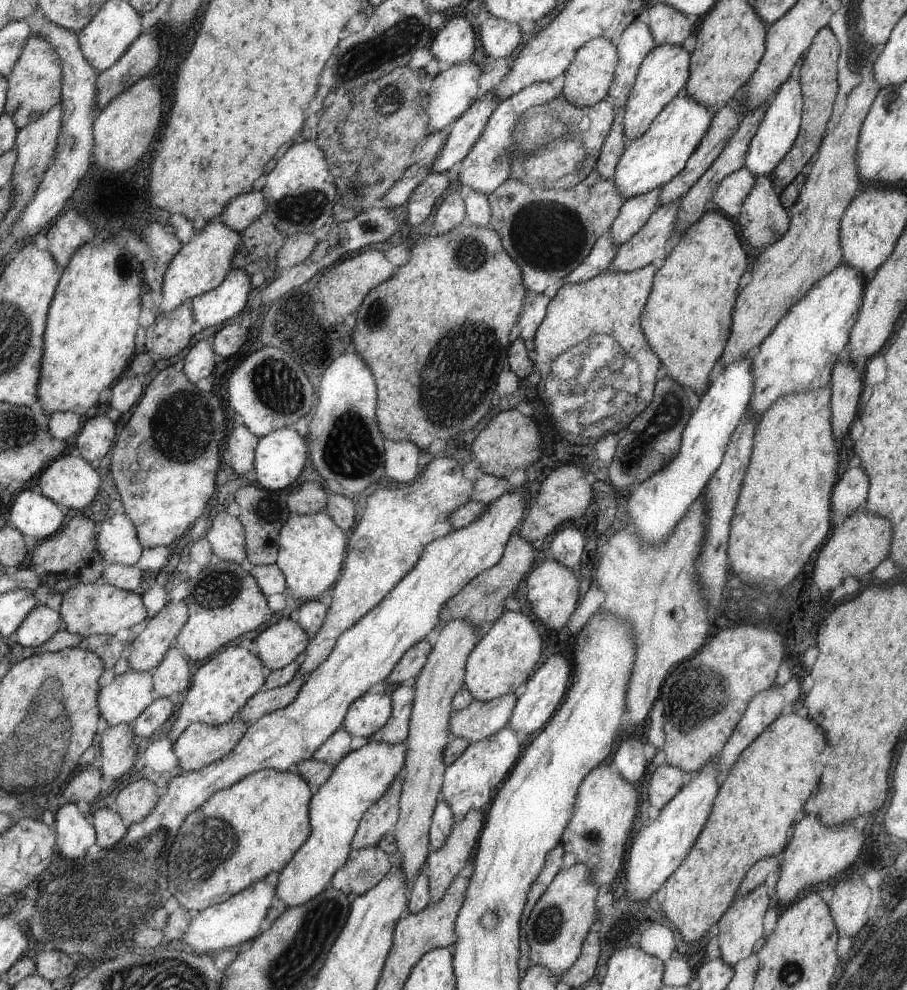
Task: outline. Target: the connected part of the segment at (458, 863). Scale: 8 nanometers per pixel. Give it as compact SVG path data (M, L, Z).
M478 811L470 812L462 822L455 823L446 844L428 856L426 872L430 905L441 902L457 878L456 874L466 866L476 842L479 842L482 826L485 826L484 816L478 814Z

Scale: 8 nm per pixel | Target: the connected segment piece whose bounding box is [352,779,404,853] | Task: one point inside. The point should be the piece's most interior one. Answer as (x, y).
(381, 818)

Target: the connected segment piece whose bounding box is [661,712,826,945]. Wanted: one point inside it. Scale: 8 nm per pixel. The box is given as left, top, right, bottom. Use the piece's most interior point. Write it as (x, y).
(766, 788)

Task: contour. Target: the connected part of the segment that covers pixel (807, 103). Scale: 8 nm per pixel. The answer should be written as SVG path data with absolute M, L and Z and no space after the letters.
M828 25L822 27L818 34L813 38L812 44L806 53L806 57L800 68L801 91L803 94L803 113L801 116L801 129L782 162L773 170L772 180L783 191L779 194L780 202L785 209L789 209L799 197L806 176L802 173L802 168L812 160L816 154L824 135L827 132L826 125L830 121L832 106L836 100L838 92L837 63L840 54L840 43L836 39L832 28Z

